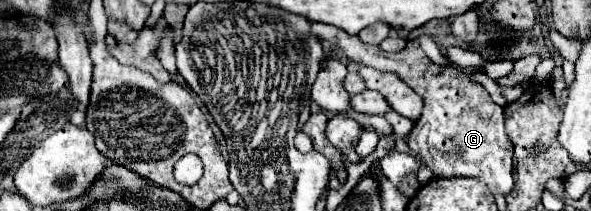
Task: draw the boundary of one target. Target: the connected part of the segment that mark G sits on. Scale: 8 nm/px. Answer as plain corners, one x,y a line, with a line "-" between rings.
311,22
311,30
317,38
339,46
353,62
399,74
403,82
407,82
413,90
417,90
417,94
425,98
423,114
411,130
407,144
437,176
473,176
485,182
491,192
495,192
495,188
499,188
503,194
511,190
513,146
505,132
505,112
491,100
489,92
481,84
471,82
467,74
455,66
433,64
417,40
407,42
407,48
397,54
389,54
379,46
365,44
357,36
345,34
345,30
337,26

